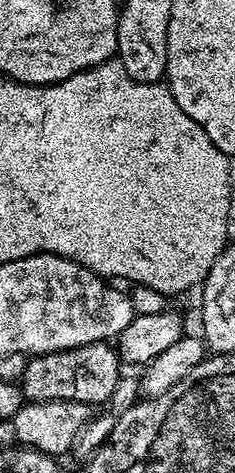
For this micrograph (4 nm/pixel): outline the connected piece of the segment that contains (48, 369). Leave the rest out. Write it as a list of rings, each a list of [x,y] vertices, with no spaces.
[[[105,341],[55,353],[39,353],[31,356],[24,367],[20,382],[22,395],[26,401],[75,401],[91,407],[106,405],[123,376],[124,369],[121,368],[117,348]]]

